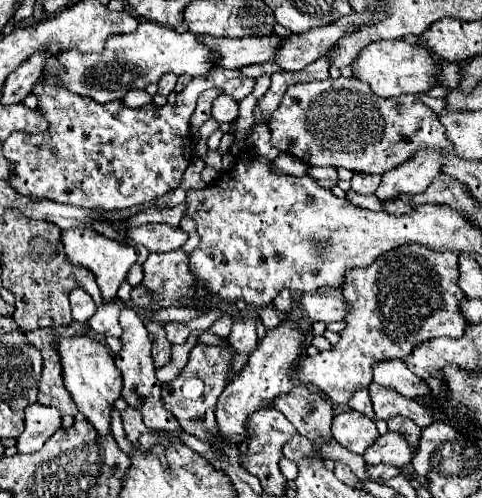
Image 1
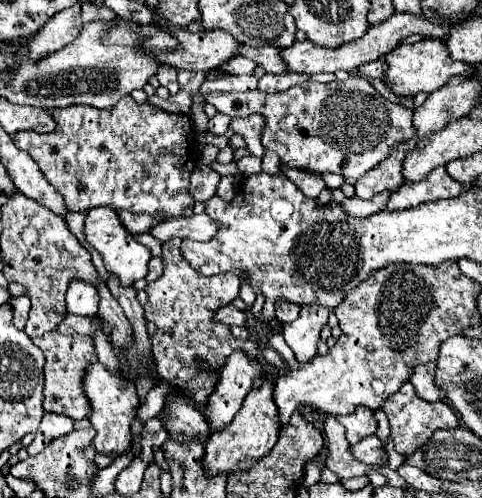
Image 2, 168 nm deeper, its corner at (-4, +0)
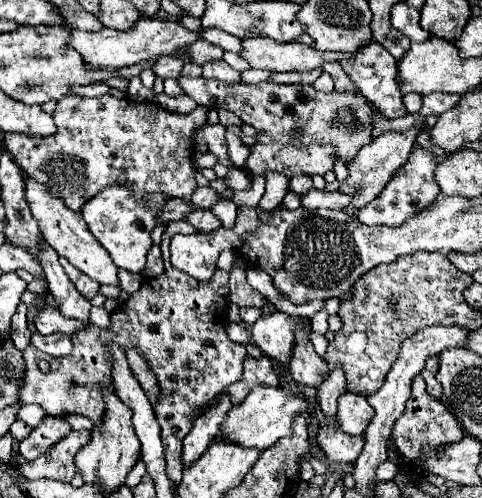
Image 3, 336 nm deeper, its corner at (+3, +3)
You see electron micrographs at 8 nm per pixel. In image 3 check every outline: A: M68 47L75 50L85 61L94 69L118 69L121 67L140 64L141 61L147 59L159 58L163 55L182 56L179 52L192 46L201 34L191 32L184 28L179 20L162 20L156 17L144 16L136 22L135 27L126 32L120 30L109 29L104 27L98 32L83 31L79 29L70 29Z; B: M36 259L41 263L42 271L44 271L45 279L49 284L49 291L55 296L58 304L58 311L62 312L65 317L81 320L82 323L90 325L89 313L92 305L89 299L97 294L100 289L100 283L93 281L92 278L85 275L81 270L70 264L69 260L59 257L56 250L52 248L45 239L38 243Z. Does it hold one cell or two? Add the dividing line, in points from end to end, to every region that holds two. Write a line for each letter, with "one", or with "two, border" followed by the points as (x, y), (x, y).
A: one
B: two, border (60, 257), (59, 263), (64, 273), (76, 289), (88, 299)

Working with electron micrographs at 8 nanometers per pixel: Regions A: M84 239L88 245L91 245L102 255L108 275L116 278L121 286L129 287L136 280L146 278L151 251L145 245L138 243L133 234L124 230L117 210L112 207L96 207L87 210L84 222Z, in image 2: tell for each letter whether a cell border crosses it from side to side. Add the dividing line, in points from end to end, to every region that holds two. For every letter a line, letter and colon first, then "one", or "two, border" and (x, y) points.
A: one

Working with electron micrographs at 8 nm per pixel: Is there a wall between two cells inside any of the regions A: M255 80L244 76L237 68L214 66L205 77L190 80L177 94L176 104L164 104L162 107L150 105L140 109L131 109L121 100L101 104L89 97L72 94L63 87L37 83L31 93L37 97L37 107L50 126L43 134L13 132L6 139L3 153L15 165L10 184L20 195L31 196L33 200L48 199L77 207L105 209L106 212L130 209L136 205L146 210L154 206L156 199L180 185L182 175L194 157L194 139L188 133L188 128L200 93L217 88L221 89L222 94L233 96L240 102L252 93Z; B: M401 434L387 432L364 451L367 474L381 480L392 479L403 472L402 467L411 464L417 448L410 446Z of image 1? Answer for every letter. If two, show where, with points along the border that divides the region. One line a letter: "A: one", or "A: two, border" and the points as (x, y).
A: one
B: two, border (367, 464), (386, 463), (401, 467)

